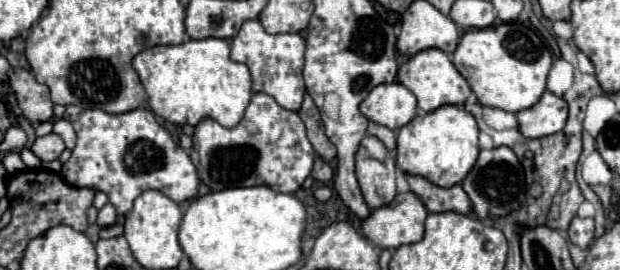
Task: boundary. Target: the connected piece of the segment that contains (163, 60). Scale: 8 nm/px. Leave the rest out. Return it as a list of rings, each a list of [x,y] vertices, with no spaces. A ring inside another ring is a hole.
[[[191,39],[181,45],[157,45],[141,51],[133,59],[133,67],[149,95],[151,111],[175,125],[197,125],[203,117],[211,117],[223,127],[235,127],[251,99],[249,69],[245,63],[231,61],[225,39]]]

